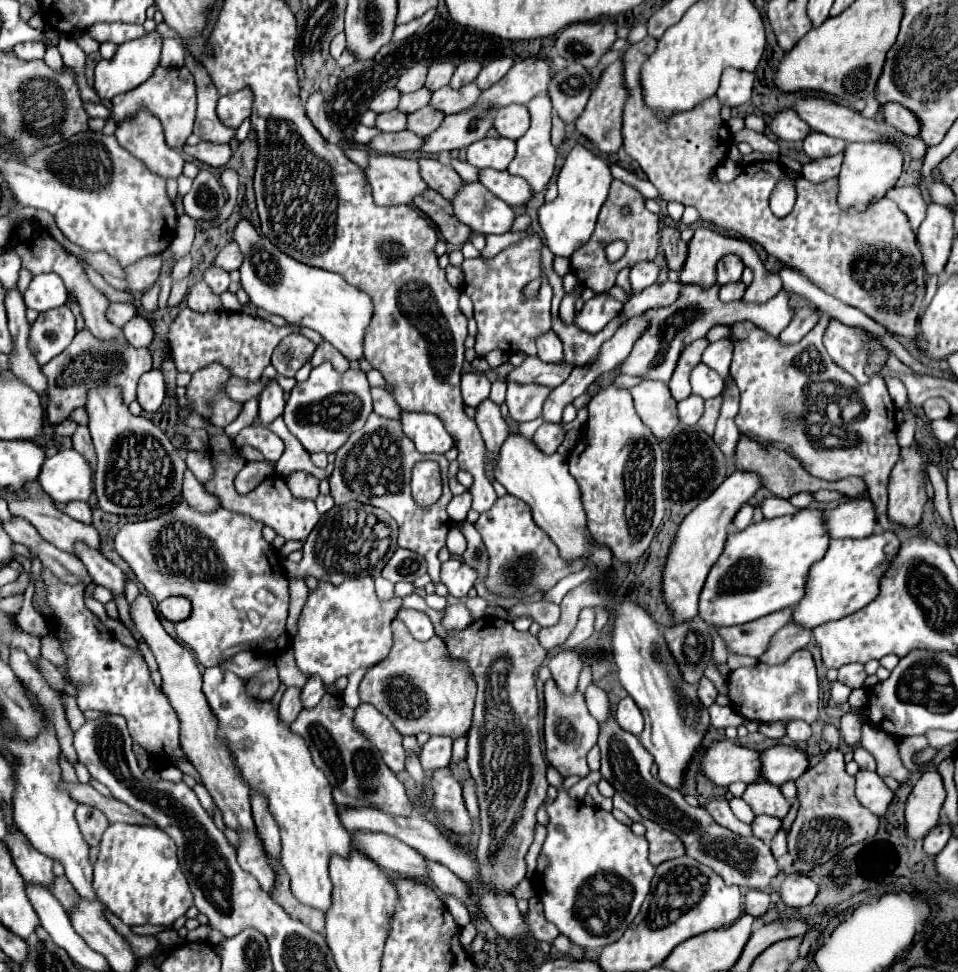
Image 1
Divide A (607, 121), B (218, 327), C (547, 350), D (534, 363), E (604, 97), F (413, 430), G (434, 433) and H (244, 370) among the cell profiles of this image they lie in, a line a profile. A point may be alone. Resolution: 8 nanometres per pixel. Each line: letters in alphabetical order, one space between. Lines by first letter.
A E
B H
C
D
F G

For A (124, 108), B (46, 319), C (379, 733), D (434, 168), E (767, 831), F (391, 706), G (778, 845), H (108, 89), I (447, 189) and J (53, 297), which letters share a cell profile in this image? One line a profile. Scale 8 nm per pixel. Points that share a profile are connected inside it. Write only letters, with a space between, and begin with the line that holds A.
A
B
C
D I
E
F
G
H
J

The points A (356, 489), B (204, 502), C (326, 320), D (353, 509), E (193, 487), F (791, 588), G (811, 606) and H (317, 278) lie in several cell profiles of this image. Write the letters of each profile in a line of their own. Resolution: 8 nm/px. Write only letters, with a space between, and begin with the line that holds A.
A
B E
C H
D
F
G

